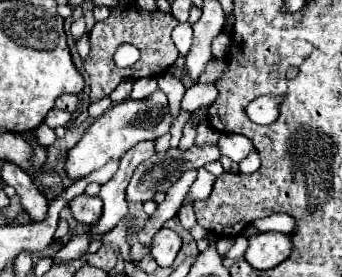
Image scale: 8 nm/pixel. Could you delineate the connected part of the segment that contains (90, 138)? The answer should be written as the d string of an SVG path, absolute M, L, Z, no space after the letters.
M161 89L153 91L145 99L125 99L121 103L115 103L105 115L101 115L87 127L81 141L73 149L69 149L69 159L67 159L69 179L77 181L81 177L87 177L91 171L103 167L109 159L123 157L125 151L129 147L137 145L139 141L157 139L157 137L169 133L171 121L173 121L173 117L169 111L169 103Z

